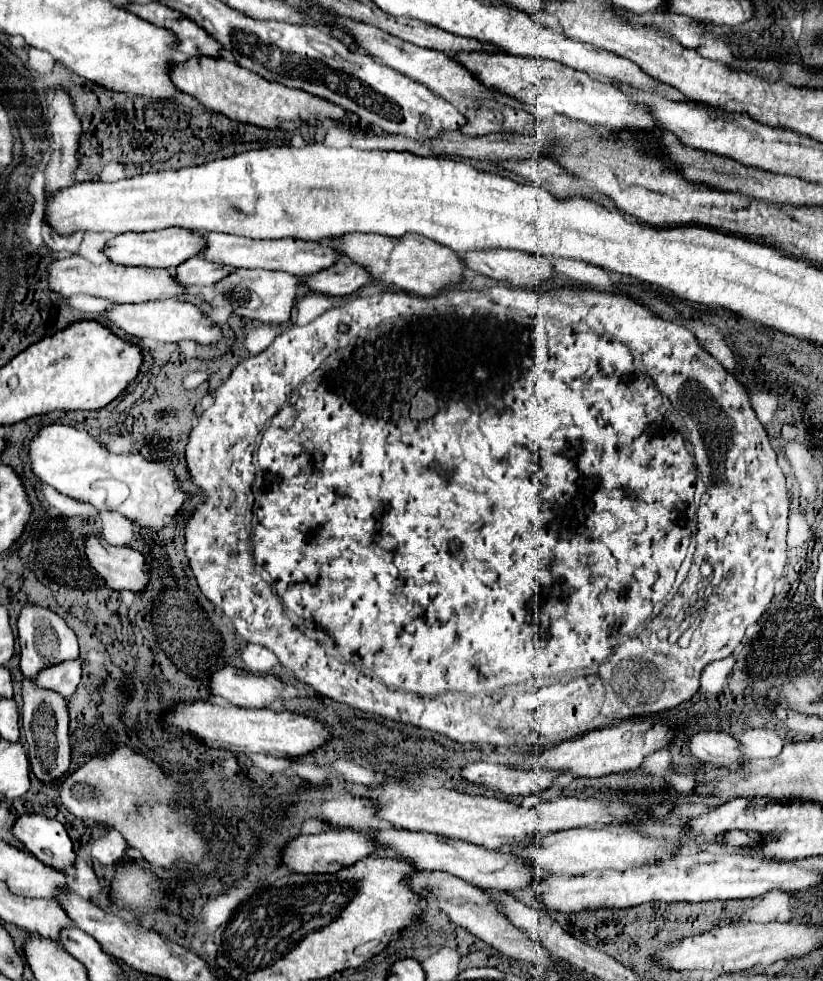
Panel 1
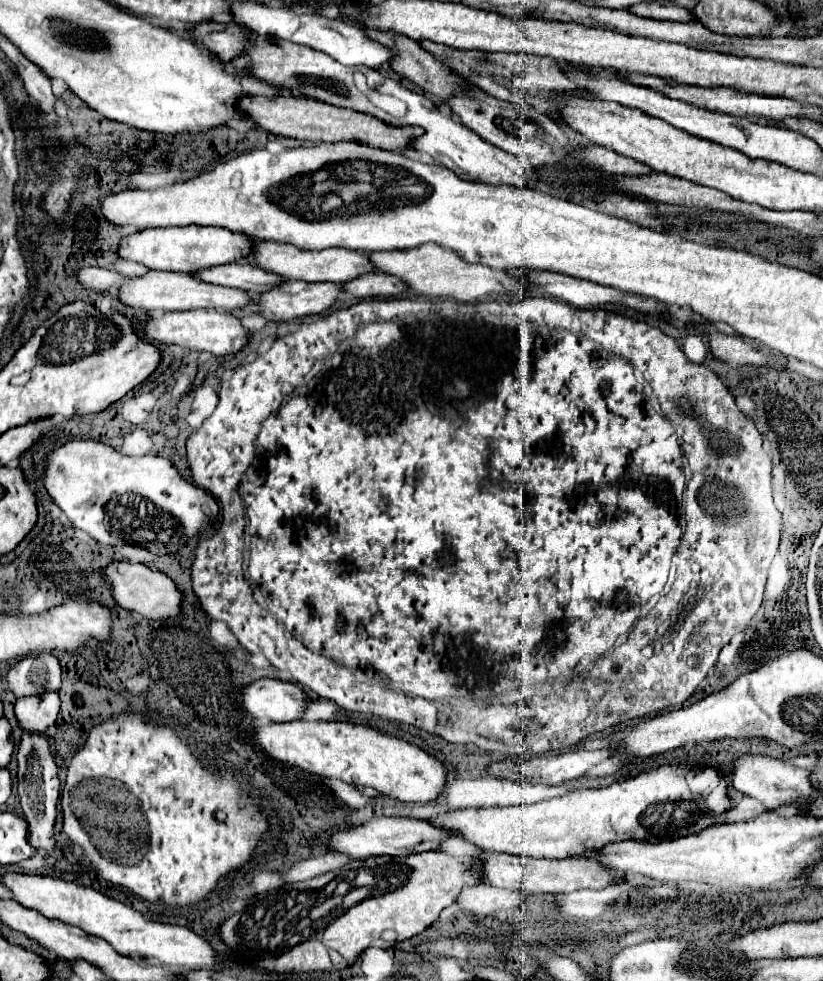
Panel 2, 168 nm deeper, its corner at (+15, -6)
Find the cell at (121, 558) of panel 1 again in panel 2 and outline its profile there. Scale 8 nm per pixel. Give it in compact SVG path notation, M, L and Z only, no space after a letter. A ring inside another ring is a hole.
M126 561L112 563L102 573L104 573L106 581L112 585L114 599L120 607L124 607L128 611L136 611L144 617L152 617L156 621L182 617L182 593L178 591L176 583L168 575L164 575L156 569L150 569L142 563L126 563Z

